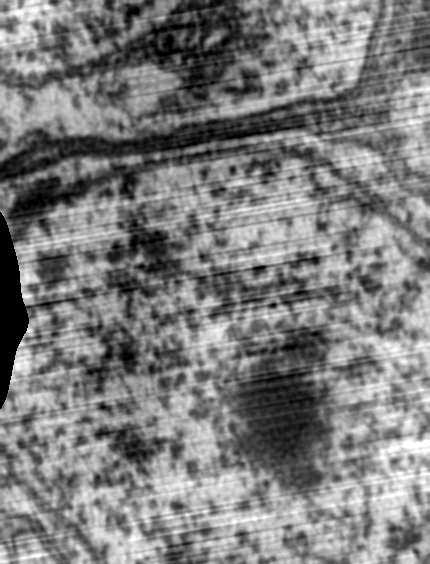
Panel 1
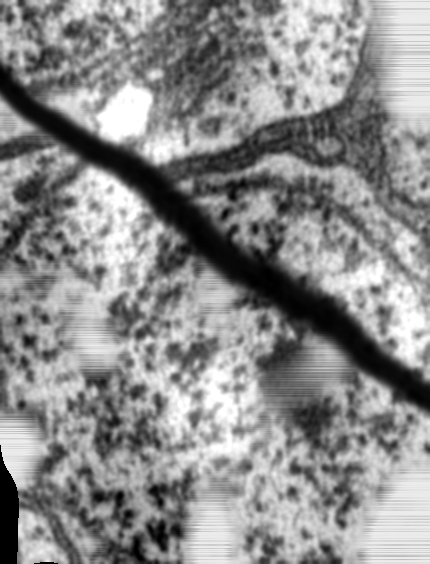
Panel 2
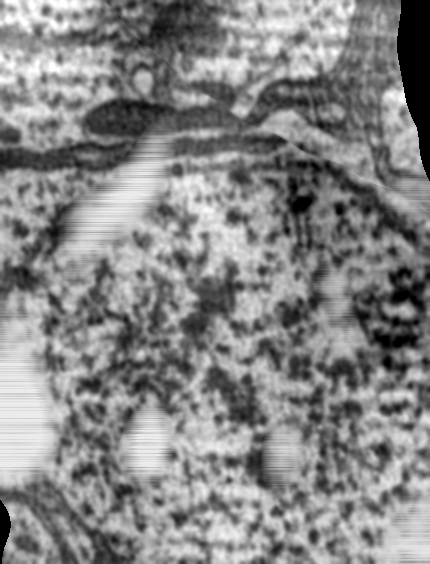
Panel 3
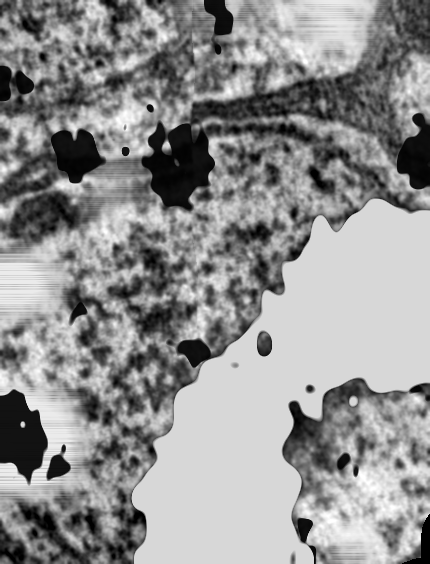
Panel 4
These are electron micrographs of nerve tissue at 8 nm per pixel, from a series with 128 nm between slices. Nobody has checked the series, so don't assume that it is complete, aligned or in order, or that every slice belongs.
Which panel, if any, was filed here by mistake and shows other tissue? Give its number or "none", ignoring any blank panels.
none

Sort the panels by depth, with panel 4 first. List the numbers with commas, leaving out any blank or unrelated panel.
4, 1, 2, 3

